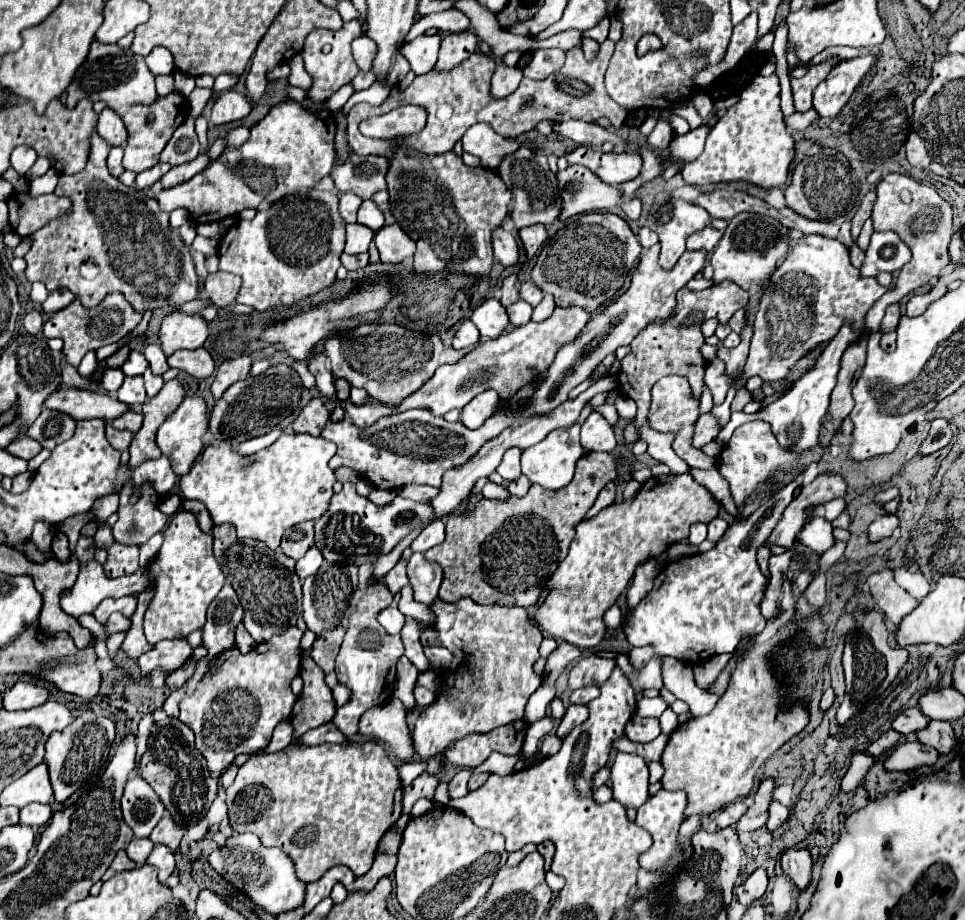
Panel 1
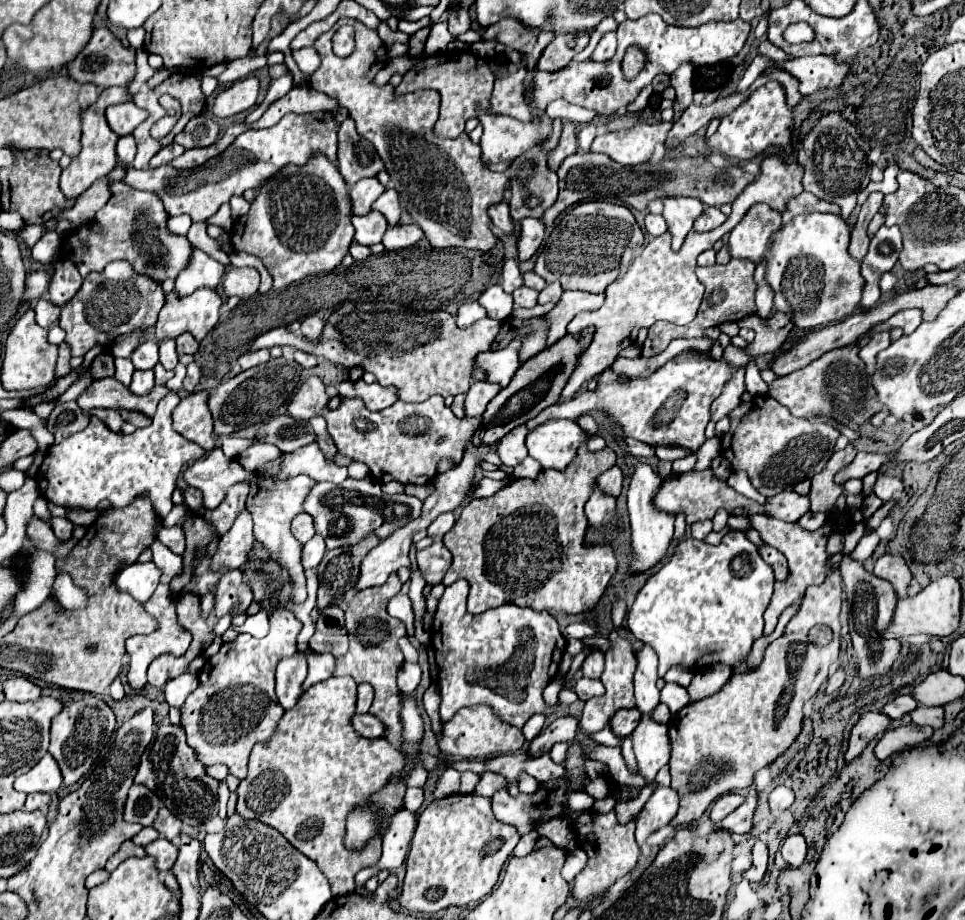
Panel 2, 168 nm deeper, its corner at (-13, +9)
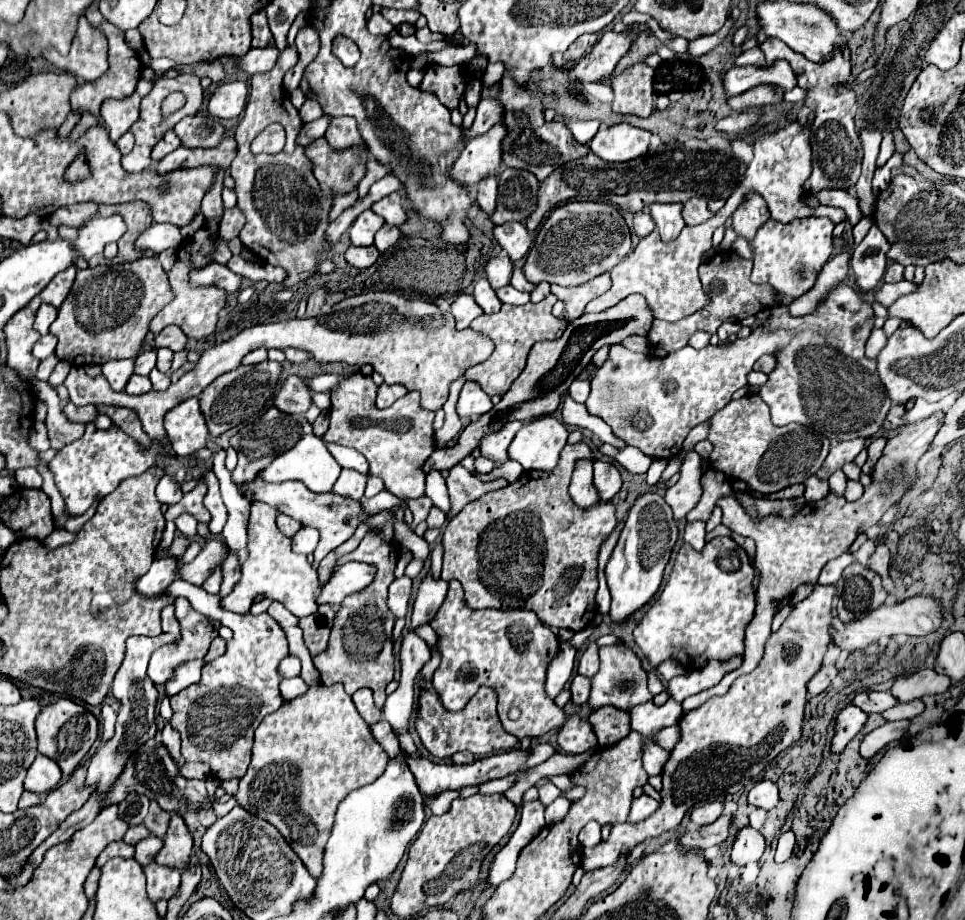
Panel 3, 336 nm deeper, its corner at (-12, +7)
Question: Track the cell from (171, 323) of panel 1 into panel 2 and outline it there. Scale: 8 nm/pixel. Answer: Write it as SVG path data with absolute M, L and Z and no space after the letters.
M198 289L188 297L178 297L174 291L166 295L166 305L154 325L158 341L176 339L182 333L192 333L202 341L218 323L222 299L214 289Z

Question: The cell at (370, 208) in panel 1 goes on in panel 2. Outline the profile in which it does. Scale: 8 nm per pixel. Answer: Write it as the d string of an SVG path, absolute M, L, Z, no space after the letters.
M386 189L372 205L372 209L380 211L388 225L396 225L400 219L400 201L398 201L398 193L394 189Z

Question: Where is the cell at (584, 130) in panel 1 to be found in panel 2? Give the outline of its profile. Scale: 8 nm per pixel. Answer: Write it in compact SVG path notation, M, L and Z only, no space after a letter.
M482 115L478 119L480 119L480 125L484 127L484 135L480 139L482 161L486 161L488 169L492 169L492 171L506 171L520 153L532 149L534 145L544 143L552 133L550 117L544 117L542 121L536 121L536 123L522 123L518 119L504 117L504 115Z

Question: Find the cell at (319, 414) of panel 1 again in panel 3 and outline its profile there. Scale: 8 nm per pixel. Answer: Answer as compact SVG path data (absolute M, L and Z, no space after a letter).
M287 377L275 393L273 403L283 413L305 413L311 405L311 391L301 377Z

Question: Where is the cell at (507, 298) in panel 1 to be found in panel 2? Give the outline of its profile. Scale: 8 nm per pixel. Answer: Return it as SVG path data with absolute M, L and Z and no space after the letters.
M510 259L510 261L506 261L504 263L504 267L502 267L502 289L506 289L508 293L512 293L514 289L518 289L518 287L522 287L524 283L522 283L522 273L520 273L520 269L518 269L518 261L514 261L514 259Z

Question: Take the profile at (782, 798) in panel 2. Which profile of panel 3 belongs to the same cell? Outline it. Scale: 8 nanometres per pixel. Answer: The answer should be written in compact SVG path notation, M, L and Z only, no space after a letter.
M759 781L751 787L751 791L747 793L747 801L759 809L773 809L777 803L779 803L779 791L777 791L777 785L773 781Z

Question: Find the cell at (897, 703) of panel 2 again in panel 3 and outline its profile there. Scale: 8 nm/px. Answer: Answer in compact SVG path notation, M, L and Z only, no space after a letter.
M867 689L867 691L859 691L859 693L853 697L851 703L853 703L855 707L859 707L861 711L865 711L865 713L881 713L881 711L893 707L897 701L895 701L893 695L889 695L889 693L881 693L881 691L871 691L871 689Z

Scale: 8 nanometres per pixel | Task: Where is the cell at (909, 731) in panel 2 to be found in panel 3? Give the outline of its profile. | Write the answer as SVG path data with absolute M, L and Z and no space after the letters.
M887 721L885 725L873 729L873 731L867 733L867 735L863 737L863 741L861 741L861 747L859 747L861 757L865 757L865 759L873 757L873 755L879 753L887 743L899 739L899 737L905 733L907 727L909 727L909 721Z

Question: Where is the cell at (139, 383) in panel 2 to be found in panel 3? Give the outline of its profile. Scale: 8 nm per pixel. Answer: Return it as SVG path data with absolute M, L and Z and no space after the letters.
M131 375L129 383L125 385L125 393L129 395L143 395L147 391L151 391L151 381L141 375Z

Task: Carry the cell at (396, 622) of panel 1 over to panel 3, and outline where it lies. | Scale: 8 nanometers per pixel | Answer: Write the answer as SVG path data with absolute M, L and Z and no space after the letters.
M401 577L395 579L389 585L389 599L387 605L395 617L405 617L409 611L409 599L411 599L411 579Z

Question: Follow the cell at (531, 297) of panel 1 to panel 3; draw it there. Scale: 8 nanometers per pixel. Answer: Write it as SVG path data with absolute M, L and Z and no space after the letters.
M513 269L511 285L513 285L515 289L519 289L519 291L527 291L527 293L531 293L531 291L533 291L533 287L535 287L535 285L531 285L531 283L525 279L525 275L523 275L523 271L521 271L521 269Z

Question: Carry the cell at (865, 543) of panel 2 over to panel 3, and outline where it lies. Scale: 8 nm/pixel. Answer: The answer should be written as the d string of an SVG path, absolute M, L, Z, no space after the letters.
M845 553L845 555L841 555L841 557L829 561L829 563L823 567L823 571L821 571L817 583L819 583L819 585L835 585L835 583L839 581L843 569L845 569L847 565L851 565L851 563L855 563L853 553Z

